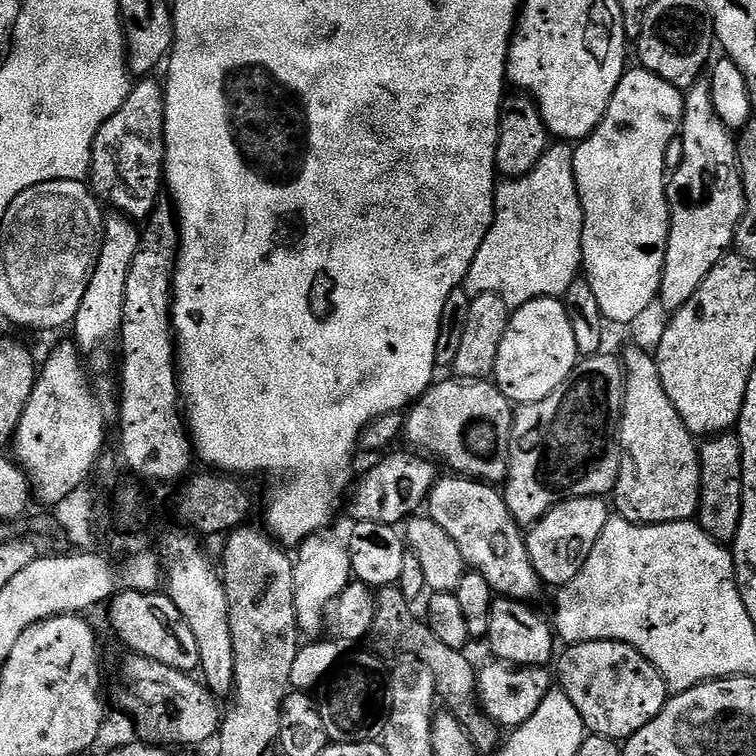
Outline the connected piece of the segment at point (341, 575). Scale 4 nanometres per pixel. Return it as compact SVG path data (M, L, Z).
M328 535L309 536L294 552L292 573L294 574L296 627L308 638L315 637L317 635L315 632L325 627L326 609L354 580L347 543L343 539L335 540L334 537Z

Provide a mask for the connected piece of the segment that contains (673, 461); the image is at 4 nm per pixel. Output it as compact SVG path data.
M628 348L622 355L624 365L624 412L620 416L620 451L623 463L614 493L615 511L631 524L665 524L695 517L700 505L700 454L697 437L682 422L674 402L666 398L653 353Z

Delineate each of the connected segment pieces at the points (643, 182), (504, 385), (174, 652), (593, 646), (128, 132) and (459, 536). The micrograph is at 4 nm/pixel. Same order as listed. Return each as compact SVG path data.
M639 66L629 67L624 77L618 82L618 90L614 90L614 98L610 98L610 106L606 110L603 122L595 128L587 140L581 140L575 145L572 157L574 158L574 178L576 189L580 195L580 205L584 211L582 222L582 272L588 281L590 290L594 290L594 298L598 298L600 313L605 321L616 324L628 324L636 320L648 307L657 303L660 294L660 279L666 258L668 245L668 225L670 223L670 196L666 191L666 176L664 180L664 163L668 160L668 147L673 147L679 137L680 127L684 124L684 97L685 93L675 88L670 82L658 78L653 72L647 72Z
M554 296L538 298L509 315L506 334L502 334L502 346L498 346L494 383L513 405L542 402L542 398L550 398L550 394L572 376L579 356L563 299Z
M124 590L112 597L107 608L108 620L129 653L164 663L179 672L192 674L199 669L198 642L194 642L190 626L186 626L182 614L178 614L167 595Z
M591 640L571 645L570 652L572 656L564 656L560 660L558 684L566 698L574 702L578 714L582 714L584 727L591 735L605 736L617 742L626 741L638 734L642 726L658 718L658 714L670 699L668 687L660 671L642 653L634 650L634 646L624 644L621 640Z
M140 78L122 102L122 110L94 138L90 187L97 201L109 204L113 213L144 222L156 211L164 183L164 88L156 78Z
M450 474L439 477L435 486L431 488L431 494L426 501L426 514L432 521L436 522L450 538L458 545L462 553L465 565L475 572L482 574L488 585L491 586L495 595L503 599L518 600L524 603L535 601L535 597L542 589L540 576L534 570L530 562L523 529L509 512L503 498L503 493L491 484L483 481L471 480L468 477L461 477Z

